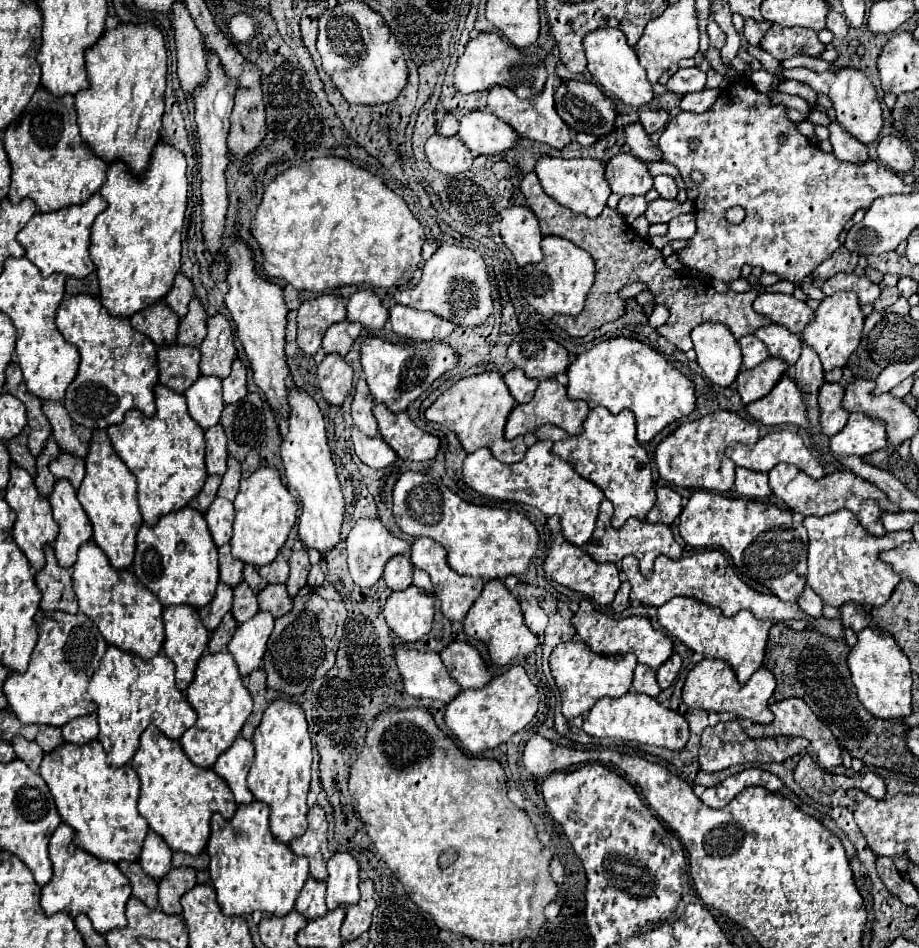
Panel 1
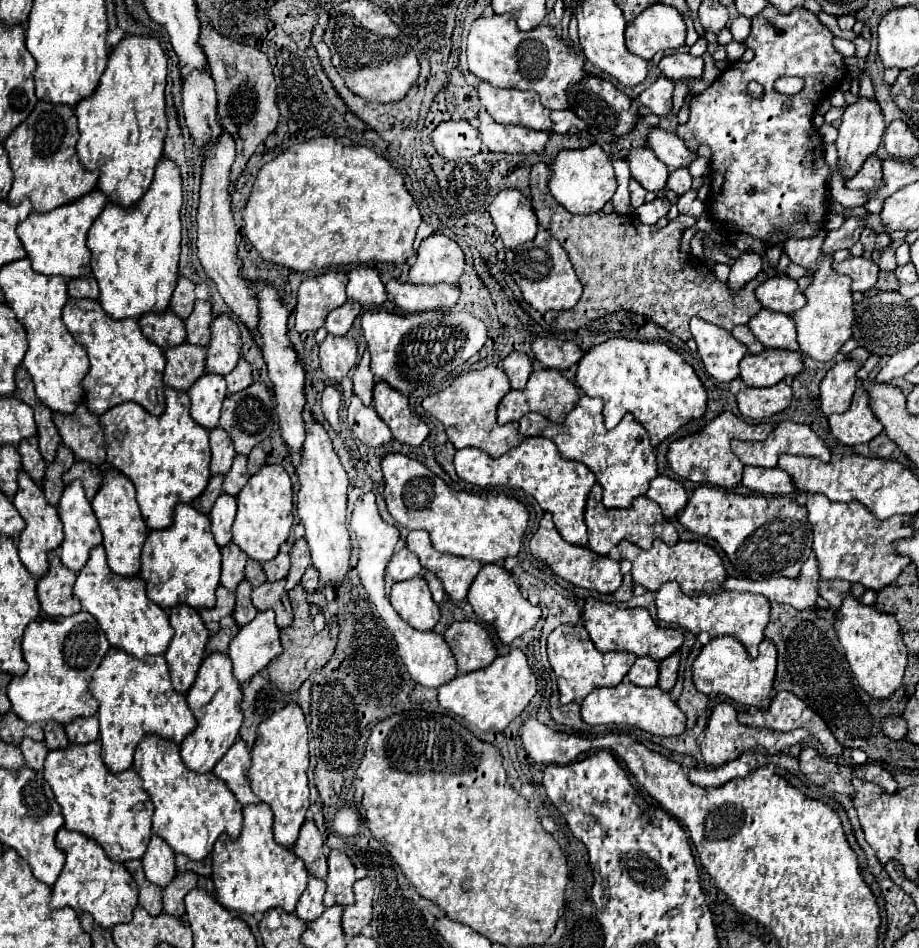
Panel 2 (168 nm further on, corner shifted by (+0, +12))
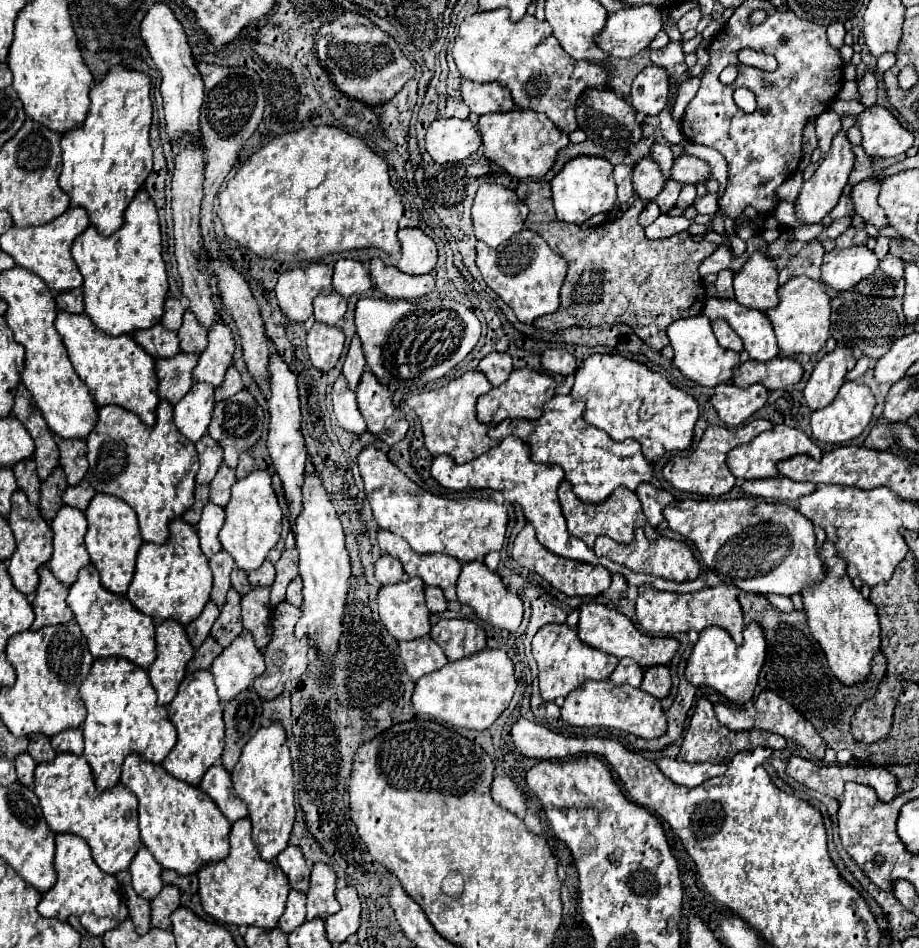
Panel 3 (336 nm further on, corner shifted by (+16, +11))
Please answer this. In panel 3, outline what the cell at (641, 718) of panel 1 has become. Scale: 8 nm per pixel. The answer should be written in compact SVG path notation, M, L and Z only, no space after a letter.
M588 681L578 691L572 691L562 705L562 719L576 727L612 727L632 733L642 739L658 739L666 731L666 715L660 701L642 689L630 685L612 685L612 681Z

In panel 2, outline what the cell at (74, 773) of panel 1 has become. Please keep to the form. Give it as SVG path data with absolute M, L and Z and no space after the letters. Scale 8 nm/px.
M100 740L50 752L44 762L44 778L52 786L56 802L62 808L66 830L76 830L94 838L114 862L140 860L144 856L152 838L152 800L142 788L142 780L134 768L120 774L112 774L106 768L100 756Z

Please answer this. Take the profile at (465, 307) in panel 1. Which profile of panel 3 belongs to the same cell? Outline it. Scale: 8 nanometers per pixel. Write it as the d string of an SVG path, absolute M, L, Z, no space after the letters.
M408 227L398 231L398 241L402 245L402 255L396 267L408 275L428 275L434 271L438 261L436 243L424 235L420 229Z

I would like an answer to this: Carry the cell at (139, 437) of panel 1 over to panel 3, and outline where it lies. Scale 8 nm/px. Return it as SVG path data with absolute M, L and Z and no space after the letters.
M160 401L156 425L148 427L134 413L118 406L98 409L98 423L86 437L88 473L86 479L98 493L110 493L126 501L138 515L140 535L150 543L168 539L168 523L182 517L194 503L194 477L198 471L198 453L192 441L184 439L172 423L172 403Z

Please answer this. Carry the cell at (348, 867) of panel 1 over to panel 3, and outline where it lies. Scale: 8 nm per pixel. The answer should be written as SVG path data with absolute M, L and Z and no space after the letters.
M314 863L312 867L312 879L310 879L310 889L308 889L308 915L306 919L314 917L328 917L334 915L340 909L340 903L336 903L334 897L336 891L336 873L330 865L326 863Z

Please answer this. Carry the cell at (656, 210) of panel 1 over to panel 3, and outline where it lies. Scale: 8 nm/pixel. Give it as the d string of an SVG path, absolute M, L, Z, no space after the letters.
M652 201L652 203L646 203L644 209L642 209L642 213L640 213L640 217L638 217L638 223L640 223L642 227L648 227L658 215L660 215L660 209L656 207L656 203L654 203L654 201Z

